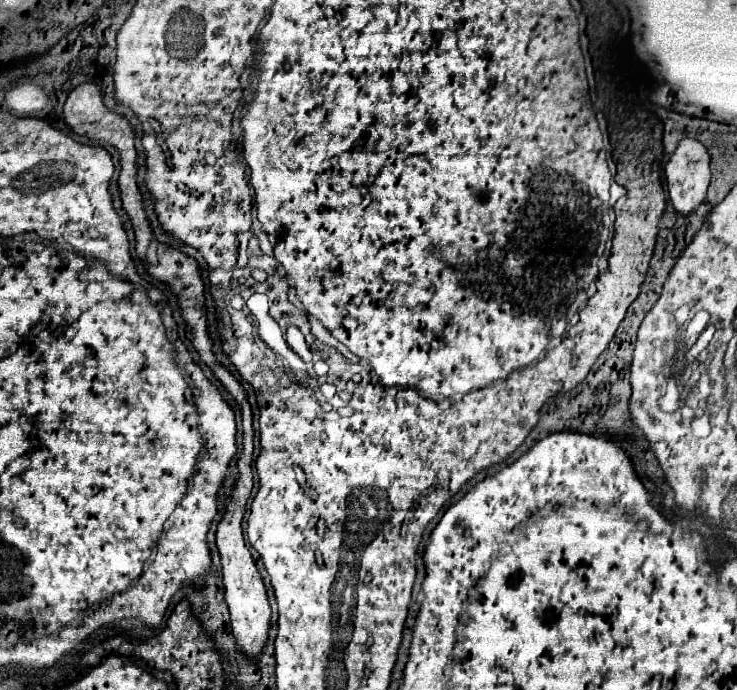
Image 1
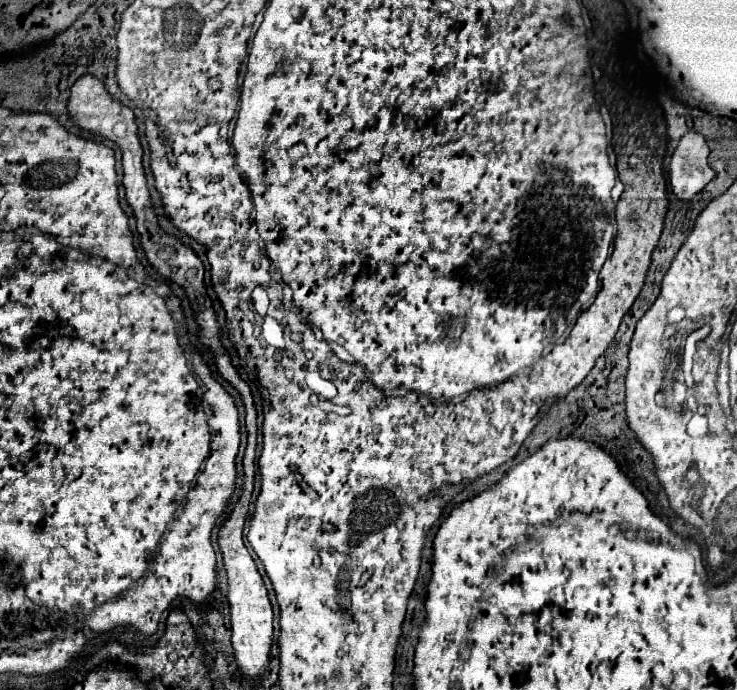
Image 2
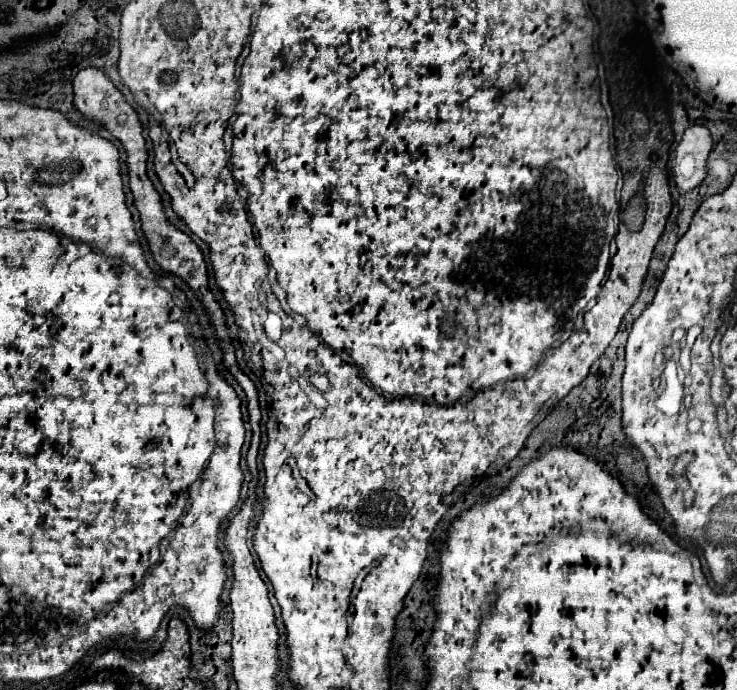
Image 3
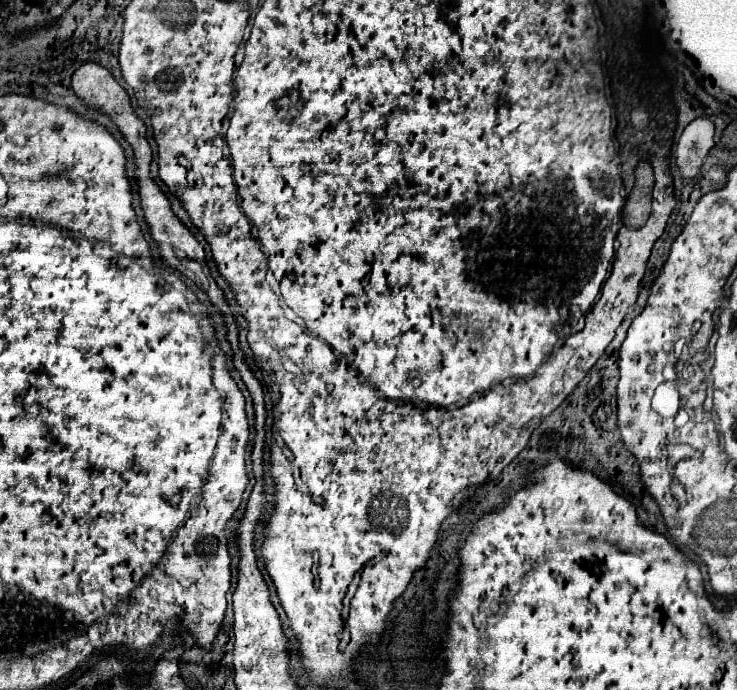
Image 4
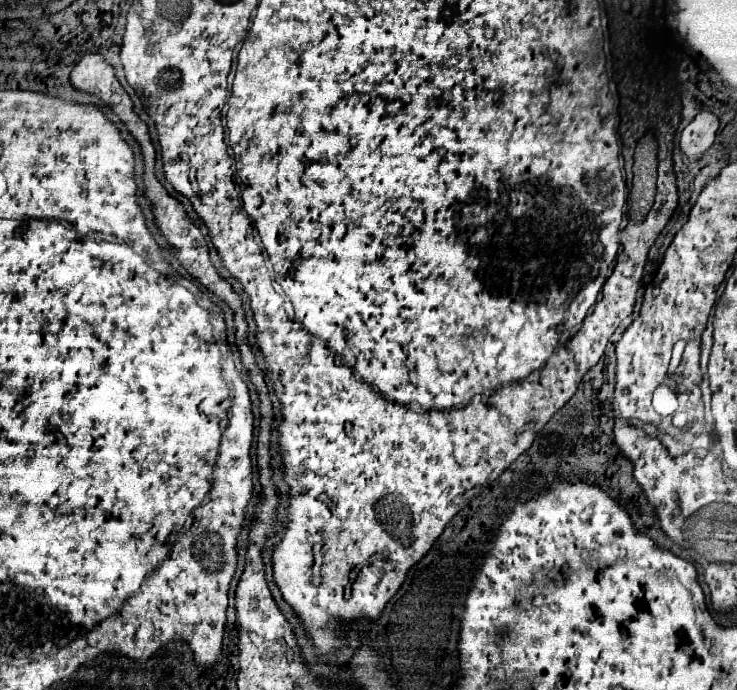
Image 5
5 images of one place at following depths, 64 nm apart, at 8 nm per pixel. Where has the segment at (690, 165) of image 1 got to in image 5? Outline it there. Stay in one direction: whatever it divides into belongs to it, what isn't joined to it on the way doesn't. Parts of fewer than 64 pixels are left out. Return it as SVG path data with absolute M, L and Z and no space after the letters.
M702 110L696 114L696 118L682 130L680 136L680 148L688 162L696 162L714 144L718 128L720 118L714 112Z

